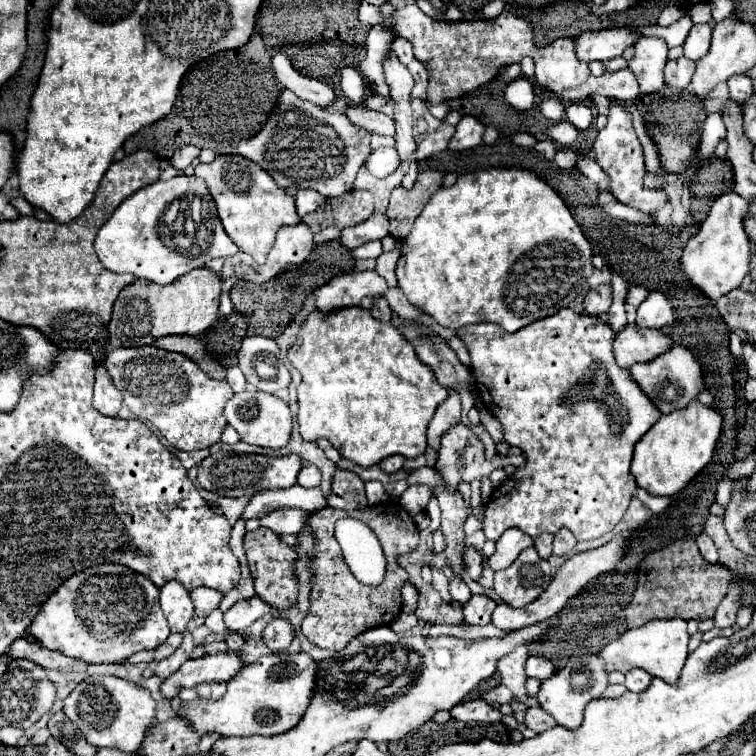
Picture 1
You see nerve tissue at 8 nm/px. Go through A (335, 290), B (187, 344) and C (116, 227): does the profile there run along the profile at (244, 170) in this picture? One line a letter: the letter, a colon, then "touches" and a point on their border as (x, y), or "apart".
A: apart
B: apart
C: touches (217, 211)

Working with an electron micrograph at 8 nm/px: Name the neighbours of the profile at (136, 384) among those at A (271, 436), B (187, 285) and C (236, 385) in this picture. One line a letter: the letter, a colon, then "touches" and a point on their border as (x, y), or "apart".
A: touches (224, 408)
B: touches (130, 347)
C: touches (229, 386)

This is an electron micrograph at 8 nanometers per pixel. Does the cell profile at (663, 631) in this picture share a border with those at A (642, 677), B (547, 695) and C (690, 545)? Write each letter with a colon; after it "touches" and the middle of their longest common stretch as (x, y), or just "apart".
A: touches (641, 668)
B: touches (604, 662)
C: touches (658, 618)

